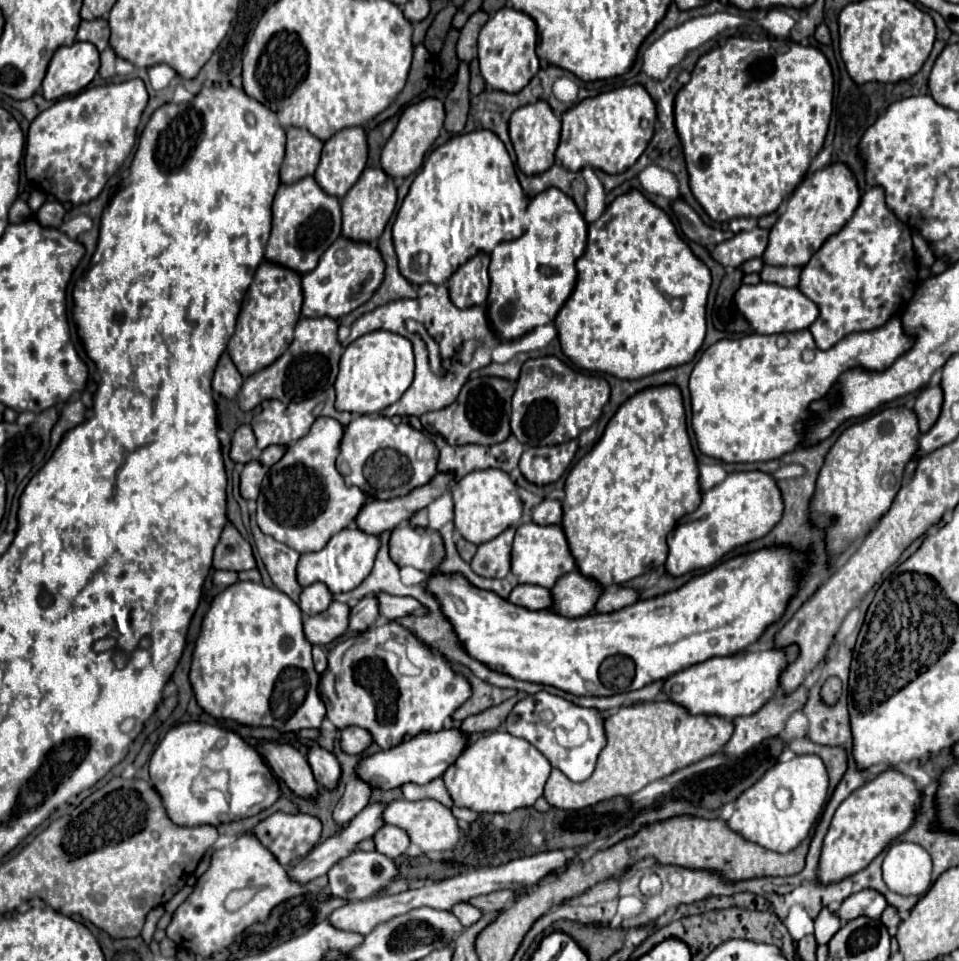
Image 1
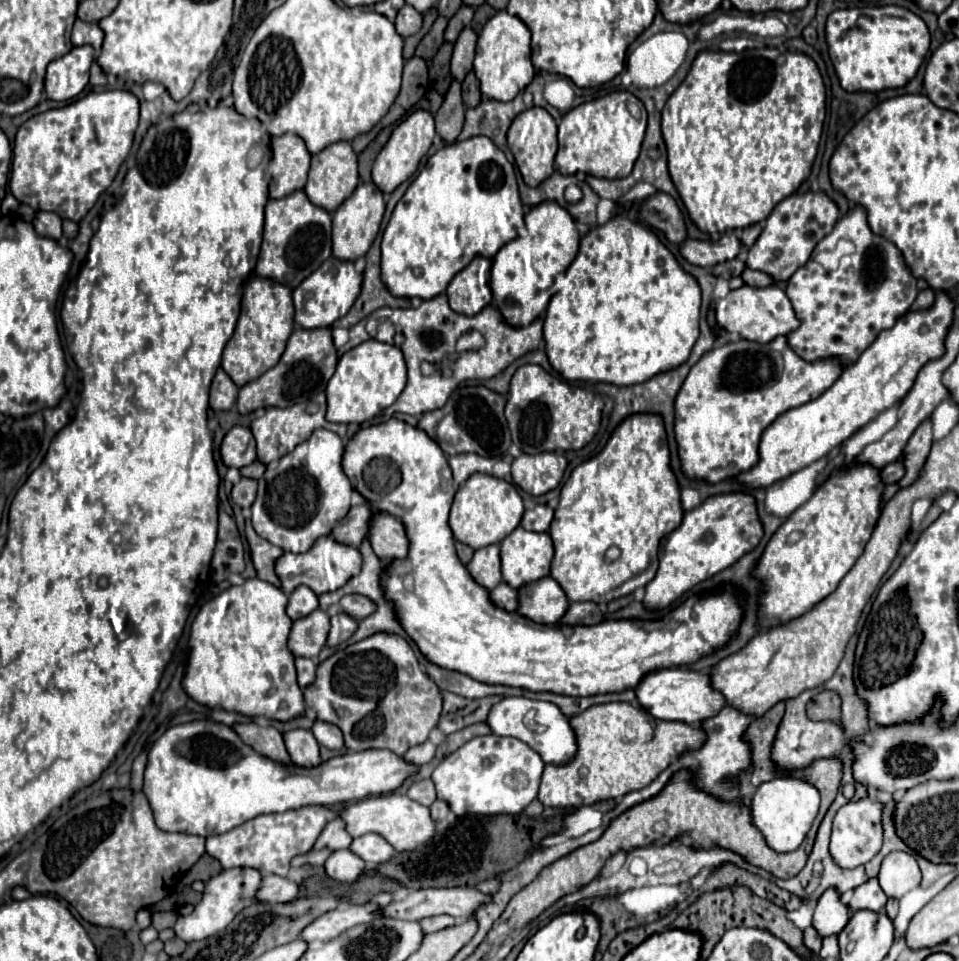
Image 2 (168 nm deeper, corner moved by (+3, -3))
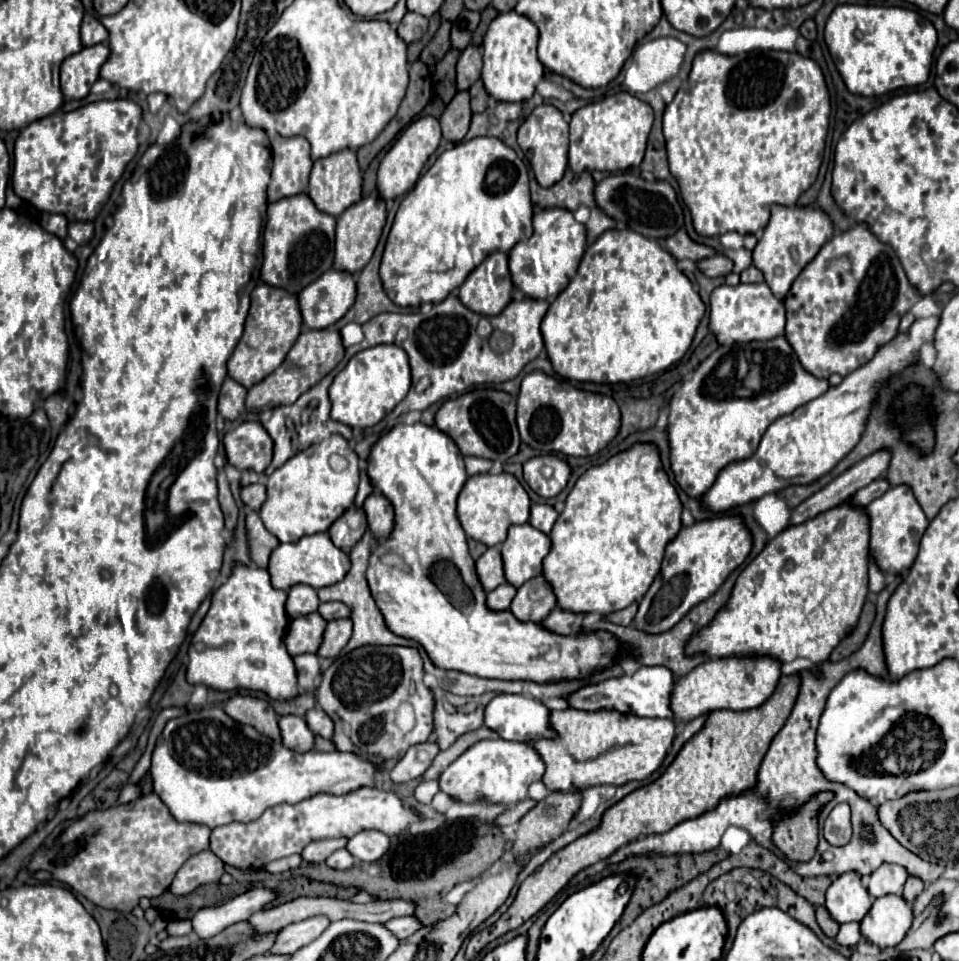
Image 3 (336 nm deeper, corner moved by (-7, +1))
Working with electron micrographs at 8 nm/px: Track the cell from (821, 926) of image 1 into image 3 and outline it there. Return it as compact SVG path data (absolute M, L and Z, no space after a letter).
M844 873L832 881L826 891L826 903L830 917L836 923L860 921L872 907L872 897L866 887L862 887L858 873Z

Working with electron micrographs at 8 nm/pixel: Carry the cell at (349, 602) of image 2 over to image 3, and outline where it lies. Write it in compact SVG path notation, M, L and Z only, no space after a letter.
M330 601L330 603L322 603L318 613L326 619L326 621L332 621L332 619L340 619L340 617L350 617L352 615L352 609L346 605L346 603L340 603L340 601Z

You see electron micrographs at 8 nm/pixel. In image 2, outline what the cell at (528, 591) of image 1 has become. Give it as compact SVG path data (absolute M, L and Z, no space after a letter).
M500 583L490 591L490 599L494 601L494 605L498 605L500 609L506 611L514 611L518 607L518 597L516 597L516 589L512 589L508 583Z

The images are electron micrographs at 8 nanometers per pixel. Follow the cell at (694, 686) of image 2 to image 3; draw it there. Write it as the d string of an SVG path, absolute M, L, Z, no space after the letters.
M640 667L634 675L622 675L618 679L608 679L598 685L586 685L568 697L570 707L596 711L596 709L616 709L620 713L636 713L638 717L674 717L670 707L672 691L676 685L676 677L666 667Z

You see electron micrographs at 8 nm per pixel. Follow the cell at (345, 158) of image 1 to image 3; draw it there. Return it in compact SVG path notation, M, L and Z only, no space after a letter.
M342 149L338 153L332 153L328 157L314 161L314 169L310 173L308 195L320 211L334 215L334 217L344 213L348 205L354 205L356 201L360 201L362 199L362 171L358 167L356 153L352 149Z

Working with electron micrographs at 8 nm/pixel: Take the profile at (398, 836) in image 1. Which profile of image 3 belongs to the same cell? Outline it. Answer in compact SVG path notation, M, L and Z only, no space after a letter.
M364 831L356 833L346 849L360 861L378 861L390 849L390 839L380 831Z

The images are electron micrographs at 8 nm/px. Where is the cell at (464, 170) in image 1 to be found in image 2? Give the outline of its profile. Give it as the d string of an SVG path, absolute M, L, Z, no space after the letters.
M470 137L466 141L454 141L454 143L446 145L446 147L442 147L440 151L436 151L428 159L426 167L416 175L416 179L406 189L404 197L394 207L394 213L392 213L392 217L390 217L390 221L388 221L386 229L384 229L384 235L382 235L382 281L386 281L386 289L390 289L390 293L394 293L394 297L406 297L406 299L412 299L412 297L420 297L420 299L436 297L438 293L446 291L446 285L452 281L452 277L456 273L460 273L476 255L492 259L502 245L516 239L518 229L525 226L524 215L524 206L520 201L518 185L516 185L516 173L514 173L512 163L506 159L506 155L488 137Z

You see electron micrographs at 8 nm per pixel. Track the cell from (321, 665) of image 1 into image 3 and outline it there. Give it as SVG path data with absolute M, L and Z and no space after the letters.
M296 655L294 657L296 669L298 669L298 685L304 691L316 689L316 679L320 677L320 663L316 655Z

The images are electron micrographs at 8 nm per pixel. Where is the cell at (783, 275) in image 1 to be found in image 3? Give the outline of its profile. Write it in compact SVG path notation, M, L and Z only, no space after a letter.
M750 265L746 271L740 273L740 279L742 279L742 283L762 283L764 281L764 273L758 267Z

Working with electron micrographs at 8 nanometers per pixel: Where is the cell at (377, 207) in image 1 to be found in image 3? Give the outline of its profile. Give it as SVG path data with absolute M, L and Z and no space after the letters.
M378 193L362 197L358 203L348 207L338 217L334 267L336 269L348 269L350 273L358 273L372 259L372 253L374 253L374 249L378 245L378 239L382 235L384 223L386 223L386 203L384 203L384 199Z

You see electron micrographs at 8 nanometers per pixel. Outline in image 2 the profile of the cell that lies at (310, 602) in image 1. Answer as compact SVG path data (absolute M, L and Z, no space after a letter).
M300 585L298 589L294 589L292 595L288 597L286 615L288 615L292 621L310 615L314 609L318 609L318 597L316 597L316 593L314 593L312 589L308 589L306 585Z

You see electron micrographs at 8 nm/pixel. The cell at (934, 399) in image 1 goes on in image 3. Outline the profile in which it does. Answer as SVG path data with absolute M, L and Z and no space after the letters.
M896 485L878 497L868 507L870 515L870 553L876 557L876 563L882 571L902 573L904 567L910 567L918 553L918 543L928 529L928 519L920 509L912 489L908 485Z

